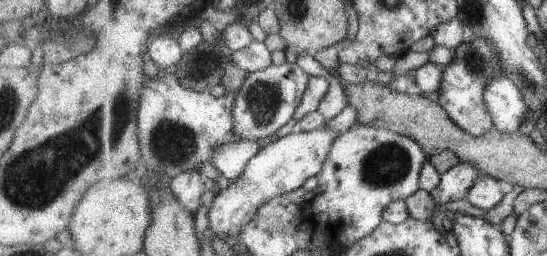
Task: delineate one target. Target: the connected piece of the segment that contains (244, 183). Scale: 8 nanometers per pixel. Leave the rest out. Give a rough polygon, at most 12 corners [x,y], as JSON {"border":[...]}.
{"border":[[341,134],[264,147],[216,196],[210,227],[239,237],[266,203],[319,177]]}

